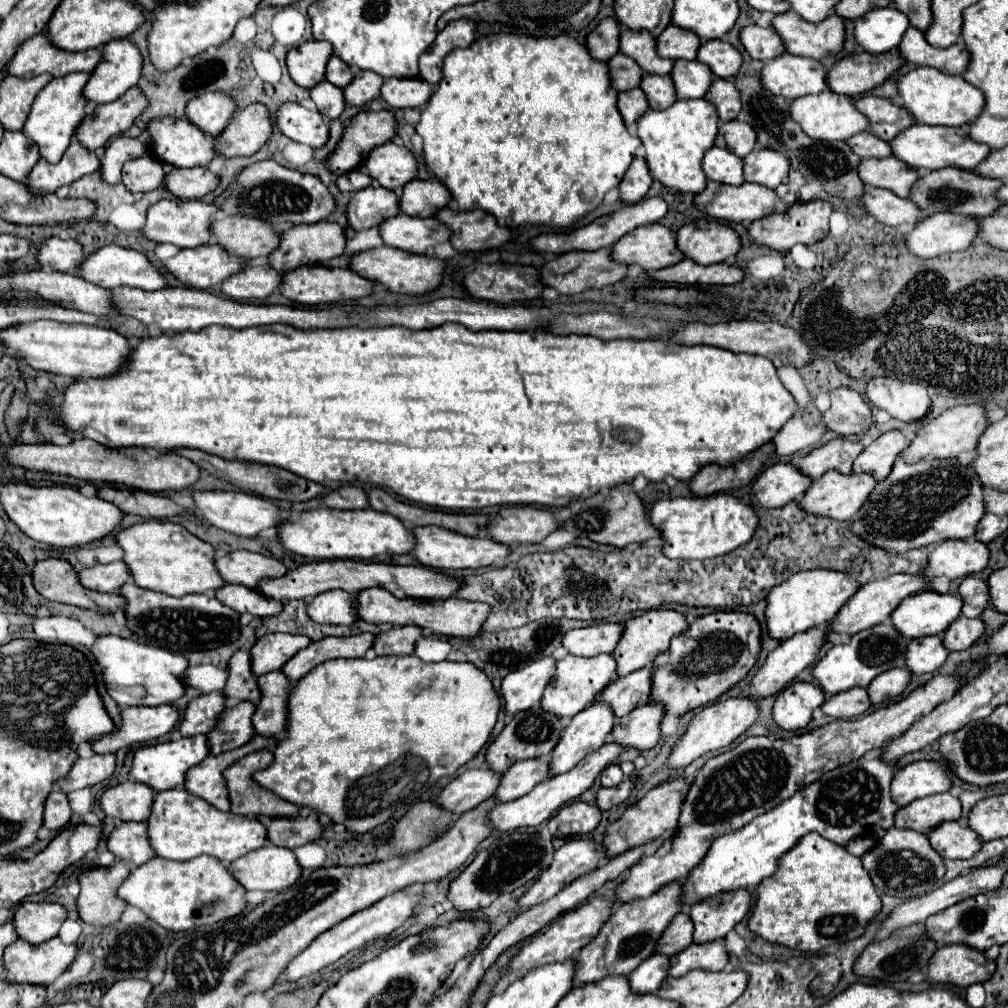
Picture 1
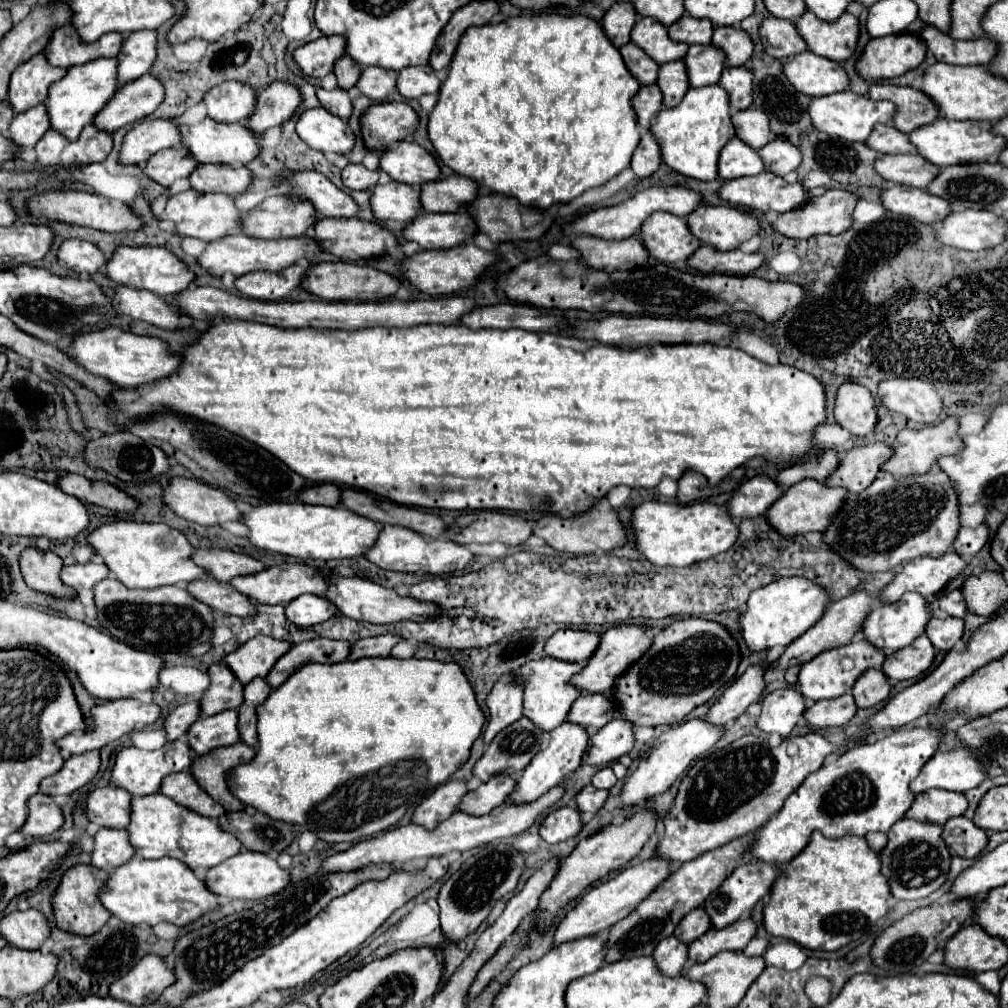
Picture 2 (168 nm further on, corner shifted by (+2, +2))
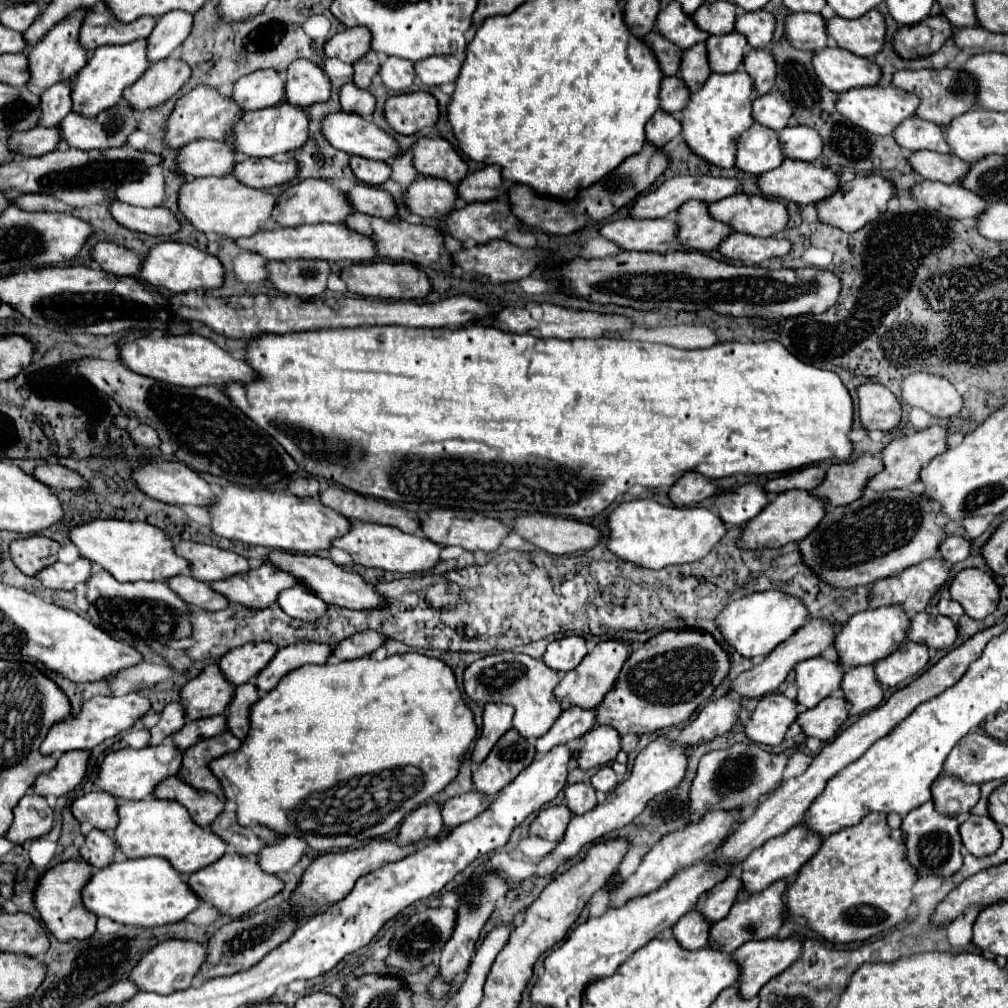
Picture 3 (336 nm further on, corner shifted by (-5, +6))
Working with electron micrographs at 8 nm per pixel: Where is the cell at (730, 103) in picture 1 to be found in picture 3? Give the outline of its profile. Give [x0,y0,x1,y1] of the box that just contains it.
[742,48,776,96]

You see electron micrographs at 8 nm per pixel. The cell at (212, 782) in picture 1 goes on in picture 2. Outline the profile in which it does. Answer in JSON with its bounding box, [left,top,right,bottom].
[161,770,225,818]

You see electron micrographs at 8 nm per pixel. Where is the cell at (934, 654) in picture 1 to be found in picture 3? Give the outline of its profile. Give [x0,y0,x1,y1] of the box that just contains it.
[874,642,930,688]

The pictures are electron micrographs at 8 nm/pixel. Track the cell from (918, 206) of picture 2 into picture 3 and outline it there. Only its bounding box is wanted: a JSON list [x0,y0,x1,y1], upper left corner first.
[912,180,986,220]

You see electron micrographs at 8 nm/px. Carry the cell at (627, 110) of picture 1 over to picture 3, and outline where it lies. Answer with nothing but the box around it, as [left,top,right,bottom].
[660,76,690,114]

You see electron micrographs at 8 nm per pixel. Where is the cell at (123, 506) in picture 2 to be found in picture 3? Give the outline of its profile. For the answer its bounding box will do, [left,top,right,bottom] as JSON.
[34,464,86,490]

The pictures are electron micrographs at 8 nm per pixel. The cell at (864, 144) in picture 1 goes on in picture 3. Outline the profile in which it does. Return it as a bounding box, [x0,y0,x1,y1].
[894,116,950,152]

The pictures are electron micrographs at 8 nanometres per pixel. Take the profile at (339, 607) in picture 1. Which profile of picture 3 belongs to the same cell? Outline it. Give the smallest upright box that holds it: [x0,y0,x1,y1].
[278,584,326,622]

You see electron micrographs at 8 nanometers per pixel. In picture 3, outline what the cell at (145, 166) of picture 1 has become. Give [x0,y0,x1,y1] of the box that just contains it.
[176,140,236,178]

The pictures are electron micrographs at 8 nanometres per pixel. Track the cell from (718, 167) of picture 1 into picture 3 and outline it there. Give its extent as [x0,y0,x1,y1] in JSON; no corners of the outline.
[736,122,784,174]

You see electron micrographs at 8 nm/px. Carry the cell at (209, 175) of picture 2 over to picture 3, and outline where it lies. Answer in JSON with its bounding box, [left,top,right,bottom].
[232,158,298,188]

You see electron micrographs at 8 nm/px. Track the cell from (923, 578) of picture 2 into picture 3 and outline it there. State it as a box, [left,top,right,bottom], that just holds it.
[868,558,948,612]

